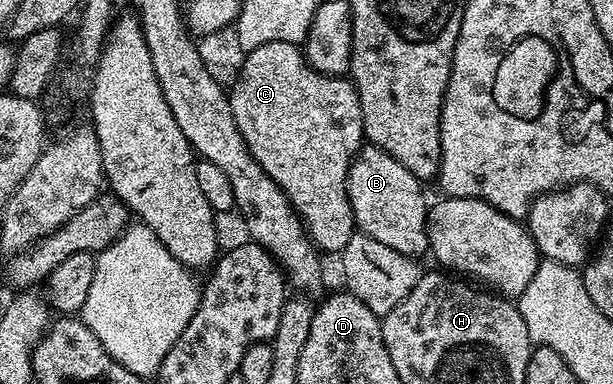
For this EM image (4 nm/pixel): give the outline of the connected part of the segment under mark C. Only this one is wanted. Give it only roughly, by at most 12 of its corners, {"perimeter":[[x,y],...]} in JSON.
{"perimeter":[[298,44],[246,53],[237,130],[323,254],[357,231],[361,102]]}

